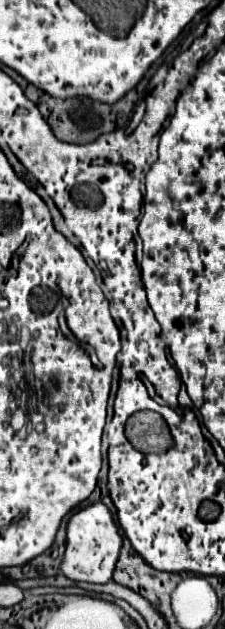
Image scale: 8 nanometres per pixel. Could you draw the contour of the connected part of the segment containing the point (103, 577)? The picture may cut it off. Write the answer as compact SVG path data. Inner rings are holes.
M96 501L74 513L66 525L66 553L62 559L62 573L72 581L108 583L122 549L120 531L102 501Z

